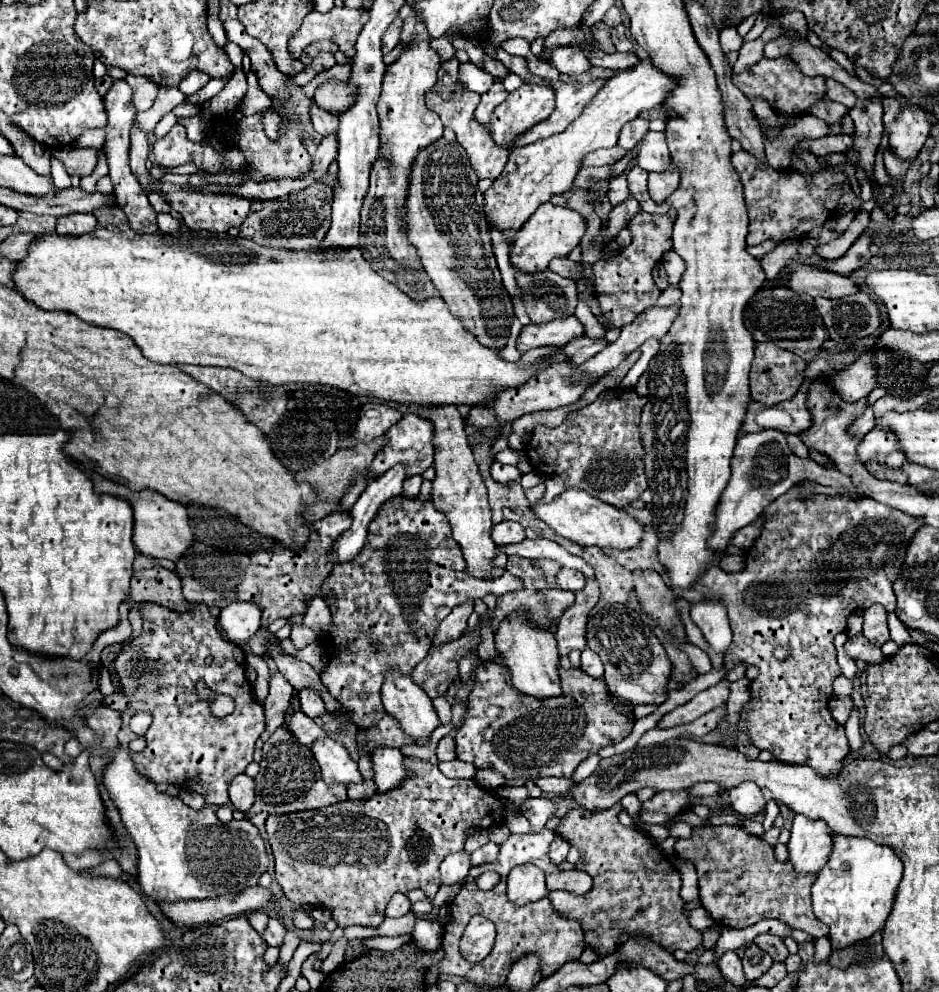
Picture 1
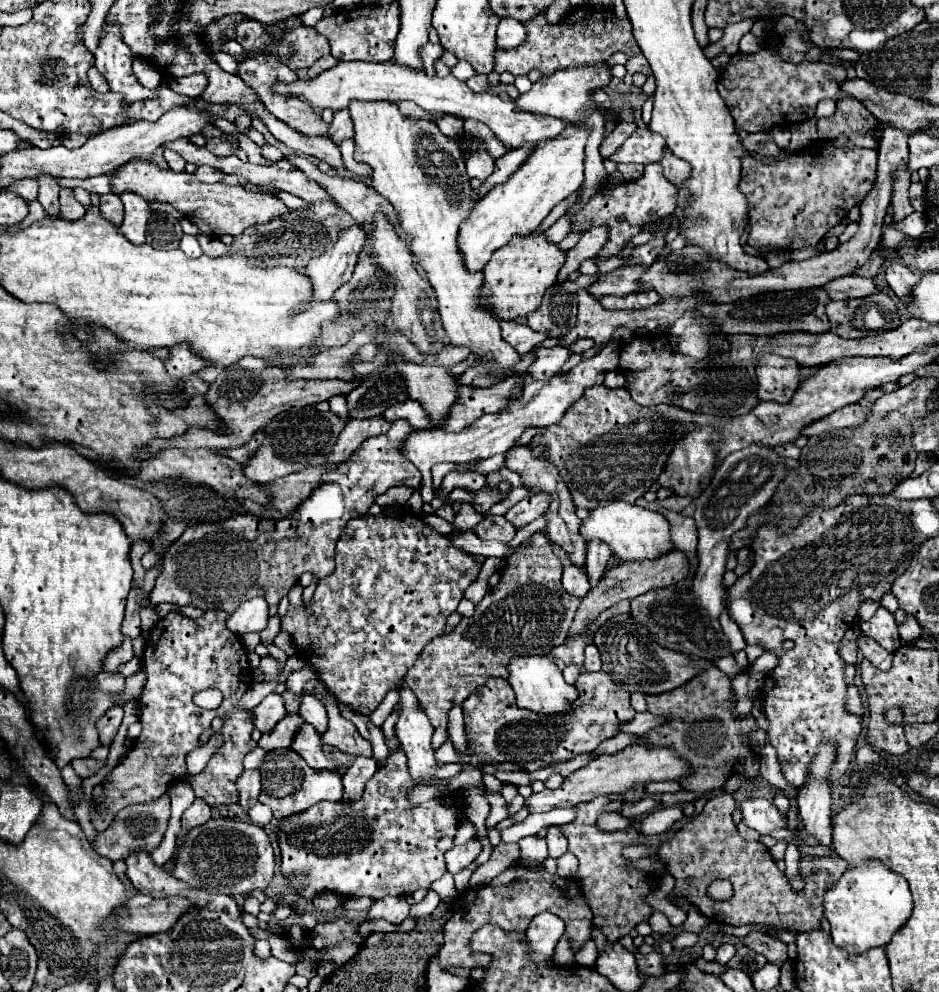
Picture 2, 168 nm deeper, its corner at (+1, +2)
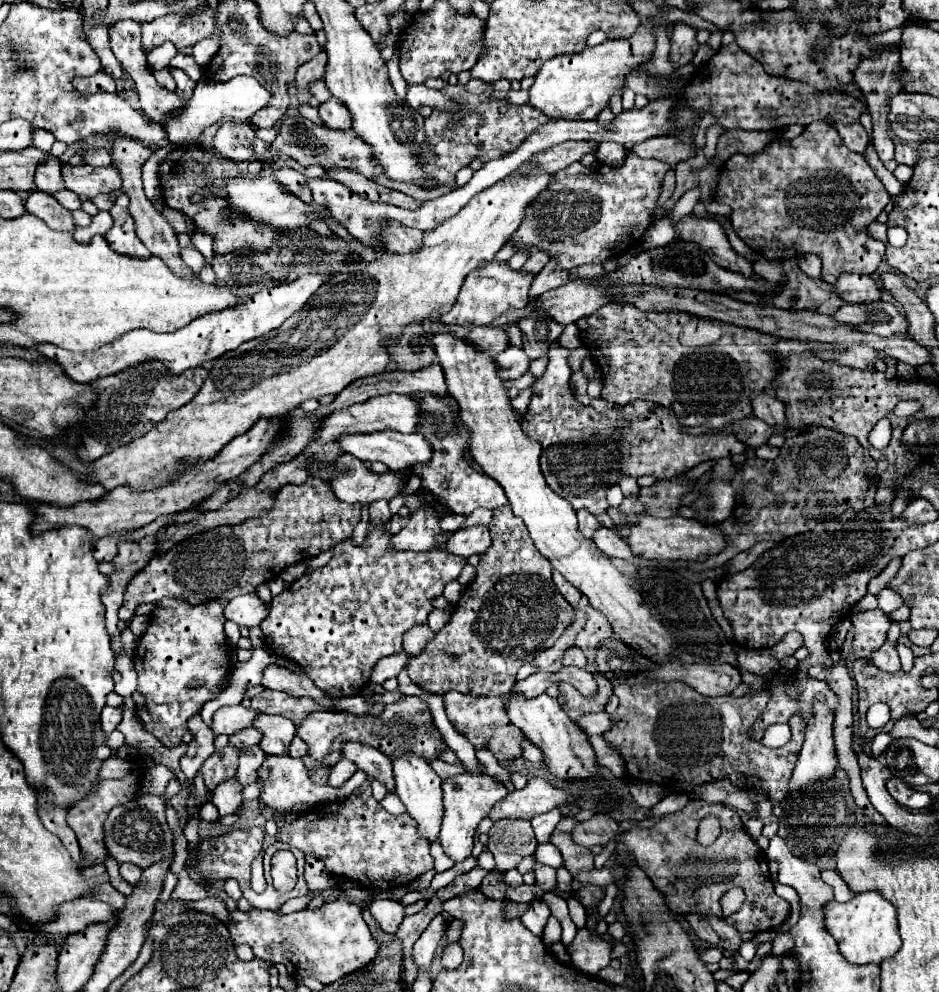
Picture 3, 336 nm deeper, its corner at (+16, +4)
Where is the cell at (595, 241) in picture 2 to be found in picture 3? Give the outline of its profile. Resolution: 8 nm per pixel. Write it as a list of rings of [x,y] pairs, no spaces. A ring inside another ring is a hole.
[[[548,261],[546,267],[540,271],[540,275],[534,277],[532,287],[530,287],[530,291],[528,291],[528,297],[536,299],[536,297],[540,297],[544,291],[554,289],[554,287],[560,287],[560,285],[564,285],[566,281],[568,281],[568,271],[556,267],[556,263]]]

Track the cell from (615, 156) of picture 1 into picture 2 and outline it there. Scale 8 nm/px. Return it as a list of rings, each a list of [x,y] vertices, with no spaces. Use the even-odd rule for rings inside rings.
[[[637,129],[609,159],[613,163],[655,163],[663,155],[665,141],[659,137],[659,133],[653,133],[649,129]]]

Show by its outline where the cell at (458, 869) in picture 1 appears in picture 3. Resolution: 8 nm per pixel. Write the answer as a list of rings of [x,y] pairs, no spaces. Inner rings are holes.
[[[460,773],[456,777],[444,779],[442,781],[442,791],[444,791],[444,819],[442,819],[442,831],[440,831],[440,843],[444,853],[454,859],[454,861],[464,861],[466,857],[472,855],[472,845],[474,845],[474,833],[478,823],[488,815],[492,805],[498,799],[504,799],[508,795],[506,787],[492,779],[490,775],[482,773]]]

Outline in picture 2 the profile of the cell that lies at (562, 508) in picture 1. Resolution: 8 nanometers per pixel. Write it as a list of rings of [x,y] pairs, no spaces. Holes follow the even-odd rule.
[[[611,501],[605,507],[595,507],[585,519],[581,519],[579,533],[585,541],[599,539],[609,545],[613,555],[619,561],[637,561],[637,559],[655,559],[663,549],[671,551],[673,543],[669,539],[669,523],[663,515],[631,505],[627,501]]]

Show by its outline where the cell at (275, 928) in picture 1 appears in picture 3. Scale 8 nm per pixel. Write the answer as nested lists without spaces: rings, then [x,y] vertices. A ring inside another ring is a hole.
[[[262,853],[252,861],[251,887],[256,893],[262,893],[267,887],[267,882],[264,876]]]

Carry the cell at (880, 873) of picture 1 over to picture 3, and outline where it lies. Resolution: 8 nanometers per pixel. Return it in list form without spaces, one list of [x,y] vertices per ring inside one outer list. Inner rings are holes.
[[[866,891],[854,895],[848,903],[828,903],[826,907],[826,929],[836,939],[840,953],[848,963],[854,965],[880,965],[882,961],[894,957],[902,945],[898,935],[898,921],[892,903],[884,901],[876,891]]]

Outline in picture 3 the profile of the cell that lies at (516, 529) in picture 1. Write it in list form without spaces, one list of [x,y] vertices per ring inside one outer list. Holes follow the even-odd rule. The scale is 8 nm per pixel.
[[[470,527],[470,529],[462,529],[452,533],[450,541],[446,543],[444,549],[448,549],[448,553],[458,555],[458,557],[470,557],[470,555],[480,555],[490,547],[490,535],[488,535],[488,527]]]

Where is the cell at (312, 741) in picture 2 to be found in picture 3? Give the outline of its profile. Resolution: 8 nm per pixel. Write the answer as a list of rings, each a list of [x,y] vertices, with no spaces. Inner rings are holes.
[[[256,715],[252,727],[262,733],[258,745],[270,755],[286,755],[288,743],[296,735],[294,723],[278,715]]]

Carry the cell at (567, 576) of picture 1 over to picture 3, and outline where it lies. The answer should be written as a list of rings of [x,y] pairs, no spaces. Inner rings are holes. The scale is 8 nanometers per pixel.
[[[554,571],[554,583],[556,583],[556,587],[558,587],[558,591],[562,593],[562,597],[572,605],[572,607],[578,607],[578,603],[580,603],[580,591],[576,589],[576,587],[572,587],[558,571]]]

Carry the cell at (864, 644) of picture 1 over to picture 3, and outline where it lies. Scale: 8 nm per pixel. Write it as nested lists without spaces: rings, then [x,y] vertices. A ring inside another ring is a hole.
[[[888,641],[880,647],[880,651],[876,651],[876,655],[872,655],[870,661],[876,663],[876,667],[880,667],[884,671],[890,671],[890,673],[902,669],[898,651],[896,651],[896,645],[894,643],[888,643]]]

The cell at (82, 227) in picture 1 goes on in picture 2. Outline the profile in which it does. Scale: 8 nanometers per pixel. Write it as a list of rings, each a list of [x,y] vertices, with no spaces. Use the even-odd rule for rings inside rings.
[[[61,189],[61,193],[59,193],[59,205],[61,205],[59,219],[79,221],[85,215],[85,207],[73,197],[71,189]]]

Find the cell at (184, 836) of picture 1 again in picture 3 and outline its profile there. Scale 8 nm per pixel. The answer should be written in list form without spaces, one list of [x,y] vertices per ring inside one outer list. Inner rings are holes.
[[[252,827],[252,829],[234,829],[234,831],[230,831],[228,835],[222,835],[222,837],[218,837],[218,839],[208,839],[208,841],[204,841],[204,843],[198,845],[198,849],[196,849],[196,853],[194,853],[194,855],[196,855],[196,861],[192,863],[192,861],[188,859],[186,865],[188,865],[188,867],[194,867],[194,869],[196,869],[198,873],[202,873],[206,879],[222,879],[222,881],[224,881],[224,879],[228,879],[228,877],[234,877],[234,879],[238,879],[244,897],[246,897],[252,905],[256,905],[258,909],[274,909],[274,911],[278,911],[278,909],[284,905],[284,899],[288,901],[288,899],[302,897],[302,895],[308,893],[308,885],[306,885],[303,875],[306,864],[305,854],[297,848],[290,848],[290,851],[294,854],[297,861],[298,883],[296,883],[296,889],[293,889],[290,893],[278,893],[278,891],[272,887],[272,878],[270,879],[271,859],[277,851],[285,848],[289,849],[289,846],[284,845],[280,841],[276,841],[272,846],[268,847],[263,854],[264,874],[267,881],[266,891],[260,893],[260,895],[256,895],[256,893],[252,891],[252,887],[250,887],[250,863],[252,863],[252,859],[254,859],[258,853],[262,852],[264,834],[262,828]]]

